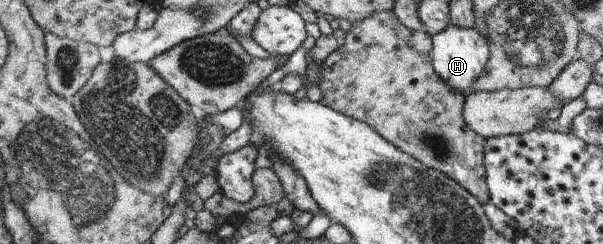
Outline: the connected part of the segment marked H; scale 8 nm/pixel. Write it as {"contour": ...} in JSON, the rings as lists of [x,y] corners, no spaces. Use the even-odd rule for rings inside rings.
{"contour":[[[449,24],[442,32],[430,36],[430,62],[434,74],[451,90],[465,98],[472,93],[472,85],[481,76],[488,60],[487,42],[475,28],[461,29]]]}

